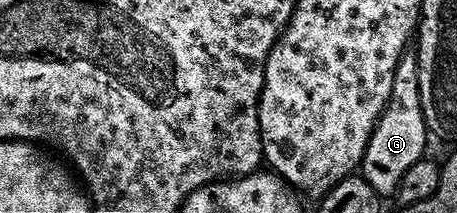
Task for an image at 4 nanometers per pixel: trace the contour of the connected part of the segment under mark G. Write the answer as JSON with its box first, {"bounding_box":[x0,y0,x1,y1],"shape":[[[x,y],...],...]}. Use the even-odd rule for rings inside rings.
{"bounding_box":[358,53,430,196],"shape":[[[406,53],[394,69],[394,85],[390,85],[388,103],[366,145],[366,153],[358,168],[359,174],[376,190],[377,195],[395,196],[402,177],[406,177],[406,169],[425,158],[424,146],[428,139],[430,140],[430,132],[422,113],[422,97],[418,85],[418,61],[415,54]]]}

